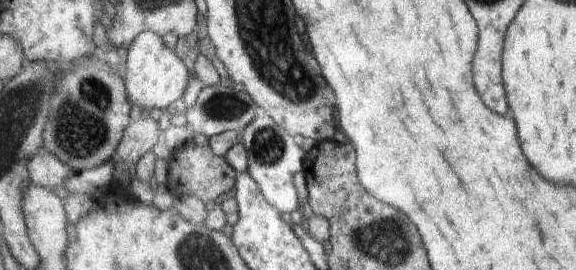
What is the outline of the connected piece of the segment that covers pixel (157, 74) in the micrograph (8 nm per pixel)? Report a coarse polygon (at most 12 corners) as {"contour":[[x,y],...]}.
{"contour":[[143,31],[124,66],[131,102],[166,110],[188,69],[160,35]]}

